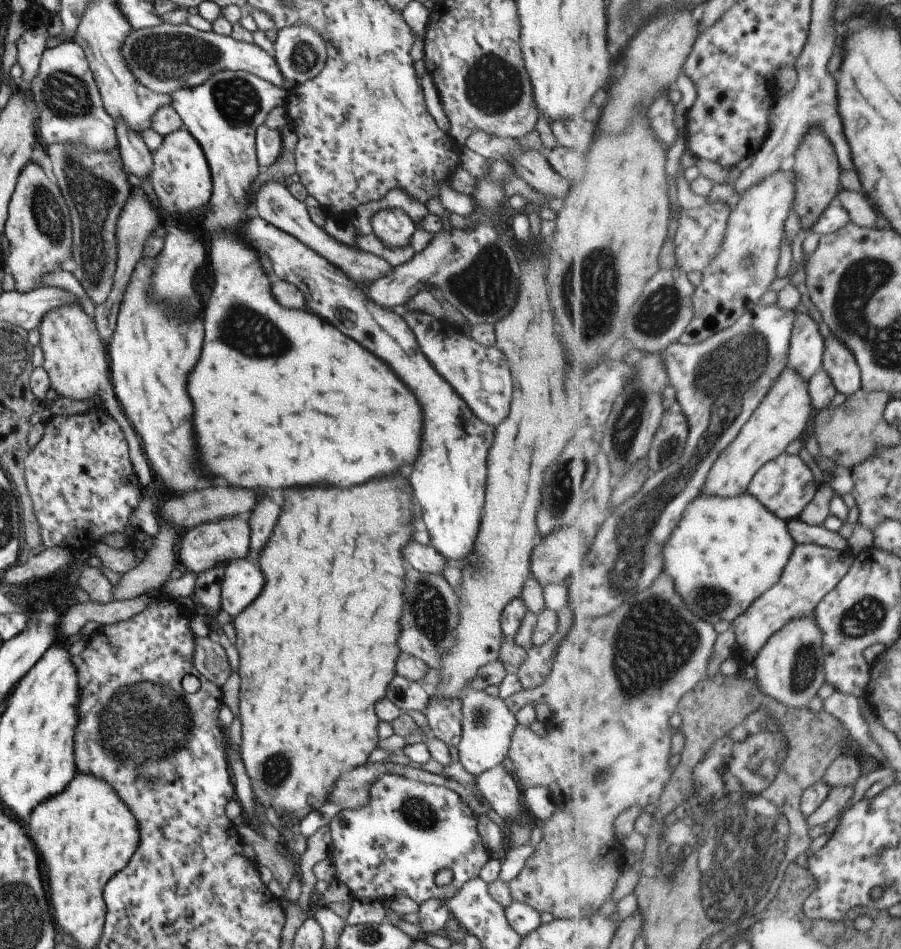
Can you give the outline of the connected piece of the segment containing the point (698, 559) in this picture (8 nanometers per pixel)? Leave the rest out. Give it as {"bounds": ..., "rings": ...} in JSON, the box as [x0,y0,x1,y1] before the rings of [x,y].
{"bounds":[665,490,795,625],"rings":[[[748,490],[734,497],[701,493],[688,504],[676,530],[665,543],[665,572],[673,578],[685,604],[689,604],[695,614],[709,620],[712,625],[719,620],[730,623],[781,580],[795,547],[787,521],[765,508]]]}

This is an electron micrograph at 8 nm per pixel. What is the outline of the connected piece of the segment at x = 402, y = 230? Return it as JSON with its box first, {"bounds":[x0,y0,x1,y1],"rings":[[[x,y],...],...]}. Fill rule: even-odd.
{"bounds":[370,209,416,247],"rings":[[[379,209],[370,217],[372,233],[390,247],[409,245],[416,225],[401,209]]]}

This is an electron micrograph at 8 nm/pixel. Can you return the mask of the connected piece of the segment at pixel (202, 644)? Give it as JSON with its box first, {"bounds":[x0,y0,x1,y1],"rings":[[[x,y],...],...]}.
{"bounds":[192,637,230,688],"rings":[[[193,637],[192,661],[194,670],[203,679],[207,679],[217,688],[229,678],[230,666],[223,647],[217,638]]]}

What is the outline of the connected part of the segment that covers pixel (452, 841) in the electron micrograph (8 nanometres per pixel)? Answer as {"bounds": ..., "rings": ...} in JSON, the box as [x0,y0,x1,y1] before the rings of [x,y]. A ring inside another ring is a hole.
{"bounds":[329,773,490,905],"rings":[[[385,773],[372,782],[369,788],[369,804],[358,809],[341,809],[329,821],[330,826],[330,848],[329,860],[333,865],[334,876],[337,881],[347,886],[352,898],[383,901],[396,896],[406,896],[411,898],[415,904],[420,905],[422,902],[430,898],[450,899],[470,878],[477,877],[479,869],[490,858],[487,848],[483,845],[479,834],[477,833],[477,818],[466,807],[461,804],[461,799],[456,792],[443,785],[434,785],[431,783],[422,783],[419,781],[409,780],[408,778]],[[441,868],[450,868],[452,880],[445,886],[436,886],[433,877]]]}

